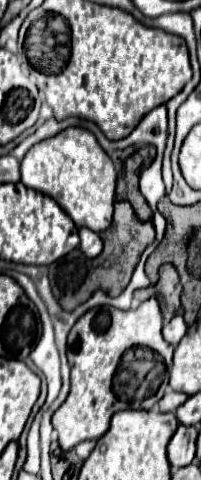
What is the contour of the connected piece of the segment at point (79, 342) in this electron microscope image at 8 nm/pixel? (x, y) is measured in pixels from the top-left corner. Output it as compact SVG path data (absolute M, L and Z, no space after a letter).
M154 297L130 311L114 307L86 311L68 335L72 389L52 417L60 447L72 449L80 441L100 439L118 411L152 409L162 397L162 383L172 365L172 353L174 347L162 337L162 313Z

